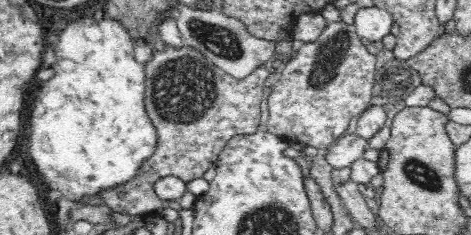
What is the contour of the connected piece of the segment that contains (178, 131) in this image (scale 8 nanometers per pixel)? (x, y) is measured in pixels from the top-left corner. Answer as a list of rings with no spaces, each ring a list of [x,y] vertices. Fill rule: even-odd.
[[[164,43],[162,50],[153,49],[152,57],[144,65],[146,73],[144,106],[156,130],[154,154],[136,169],[132,180],[98,193],[102,206],[112,211],[133,214],[136,217],[144,213],[160,212],[164,207],[164,202],[153,190],[156,180],[164,176],[176,176],[184,182],[203,178],[206,170],[215,166],[228,140],[234,136],[250,135],[261,130],[260,100],[264,98],[264,82],[270,74],[264,65],[260,65],[244,78],[237,79],[208,60],[200,50],[186,44],[176,48]],[[121,192],[124,192],[123,198],[118,197]]]

